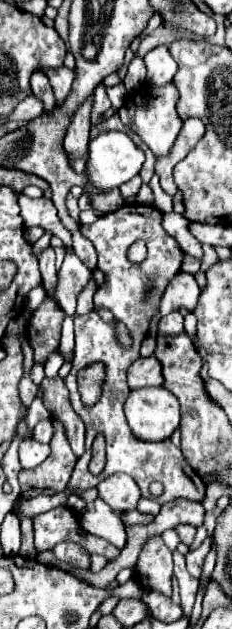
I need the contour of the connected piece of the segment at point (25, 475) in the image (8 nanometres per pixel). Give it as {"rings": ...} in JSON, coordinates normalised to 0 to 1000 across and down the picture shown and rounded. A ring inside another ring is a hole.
{"rings":[[[228,666],[228,698],[220,698],[220,723],[142,746],[91,746],[91,790],[151,787],[237,787],[280,777],[306,749],[323,742],[332,727],[315,723],[272,676]]]}

